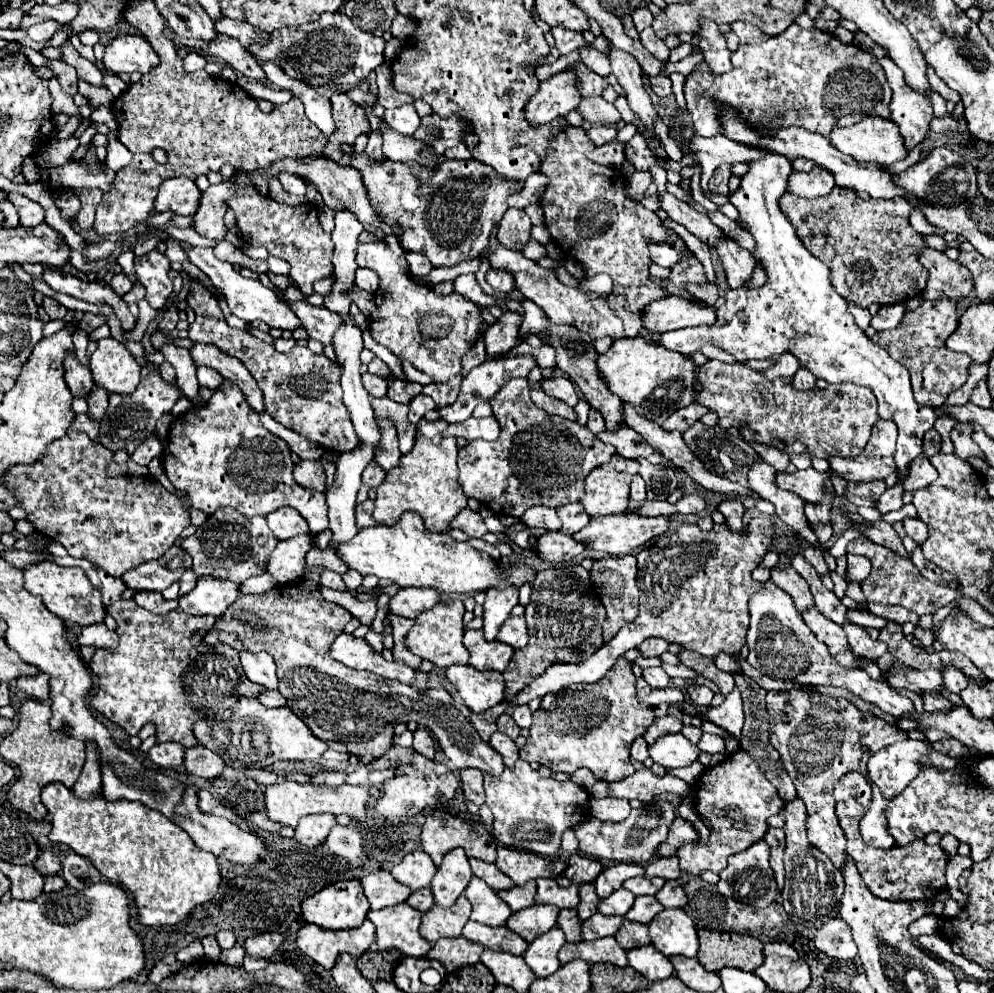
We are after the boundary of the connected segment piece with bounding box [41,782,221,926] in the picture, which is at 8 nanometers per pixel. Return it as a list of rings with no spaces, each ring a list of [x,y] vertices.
[[[61,782],[47,784],[41,790],[41,802],[45,804],[47,812],[51,814],[53,830],[51,830],[49,838],[53,842],[67,844],[79,856],[87,858],[107,880],[117,882],[125,890],[129,890],[135,898],[137,908],[139,908],[141,924],[145,924],[145,926],[177,924],[183,918],[187,918],[197,904],[209,902],[217,894],[217,888],[221,884],[217,858],[211,852],[203,852],[201,848],[195,848],[195,844],[191,844],[191,838],[187,836],[187,832],[179,830],[179,826],[173,824],[161,812],[147,808],[141,802],[131,802],[131,800],[123,800],[123,798],[111,802],[103,794],[83,800],[83,798],[77,798],[73,794],[73,790],[63,786]]]

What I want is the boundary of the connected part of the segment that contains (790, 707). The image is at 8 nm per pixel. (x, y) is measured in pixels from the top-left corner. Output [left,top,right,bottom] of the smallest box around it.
[767,688,907,868]

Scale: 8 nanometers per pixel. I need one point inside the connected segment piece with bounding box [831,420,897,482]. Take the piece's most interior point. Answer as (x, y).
(876, 462)

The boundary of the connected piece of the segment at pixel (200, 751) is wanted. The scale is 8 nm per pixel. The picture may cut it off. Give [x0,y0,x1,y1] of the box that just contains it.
[183,746,225,780]

